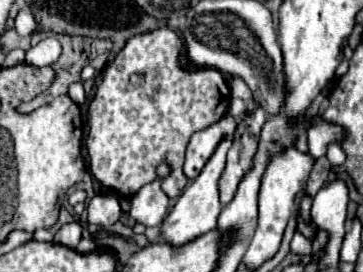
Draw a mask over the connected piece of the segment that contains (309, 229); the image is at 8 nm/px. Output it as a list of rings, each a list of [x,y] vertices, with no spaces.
[[[297,212],[297,228],[295,228],[297,232],[301,232],[305,238],[309,238],[309,240],[315,240],[315,236],[317,236],[317,226],[315,226],[315,222],[311,222],[311,220],[303,220],[303,216],[301,216],[301,212]]]

